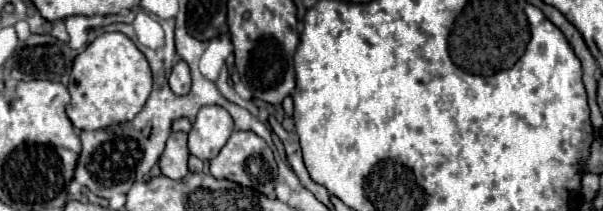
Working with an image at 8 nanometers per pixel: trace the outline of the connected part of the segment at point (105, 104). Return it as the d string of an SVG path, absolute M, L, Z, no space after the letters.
M105 32L75 58L69 92L71 104L67 106L67 116L77 130L101 130L133 120L151 94L151 70L147 58L123 32Z

